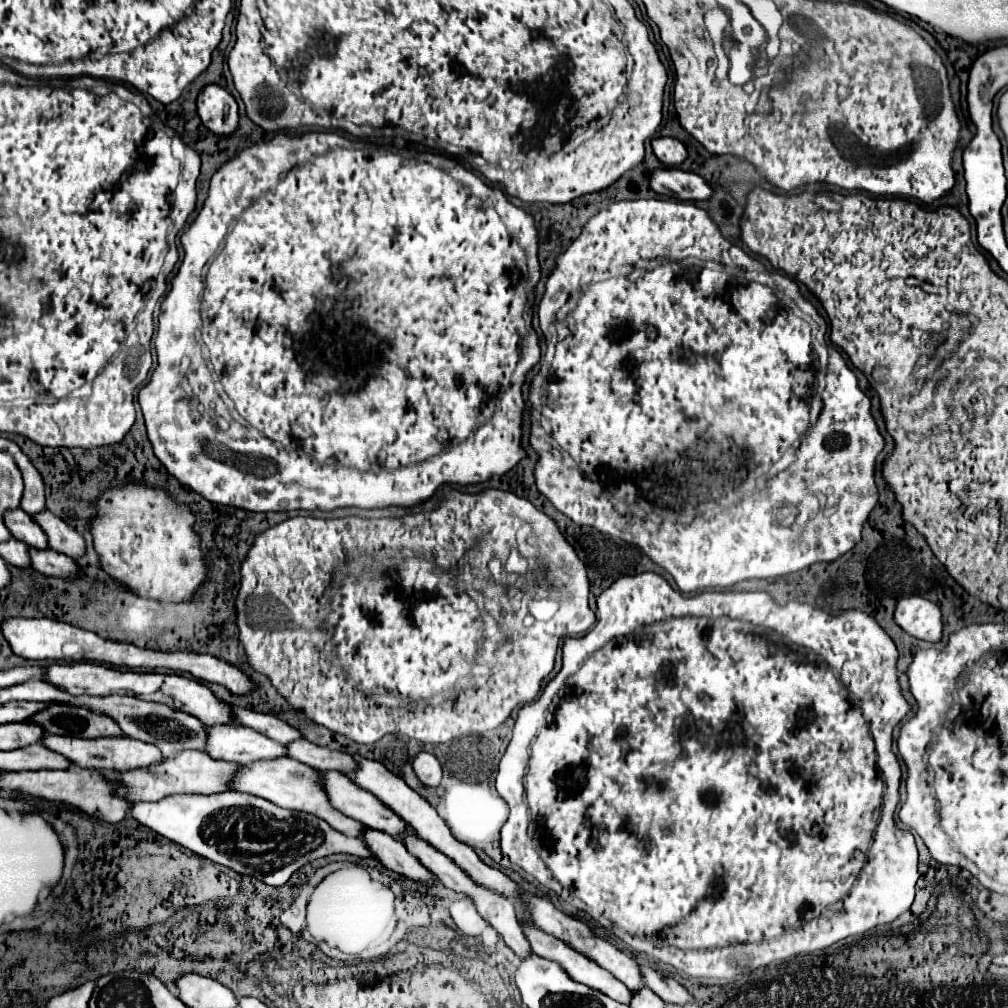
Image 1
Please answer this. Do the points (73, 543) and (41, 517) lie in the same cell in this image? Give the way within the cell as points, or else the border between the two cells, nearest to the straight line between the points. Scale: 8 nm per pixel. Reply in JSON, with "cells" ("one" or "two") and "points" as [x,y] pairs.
{"cells":"one","points":[[58,546]]}

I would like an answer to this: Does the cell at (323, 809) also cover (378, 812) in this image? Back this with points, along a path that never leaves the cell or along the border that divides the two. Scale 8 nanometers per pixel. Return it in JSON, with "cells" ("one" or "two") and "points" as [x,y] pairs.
{"cells":"two","points":[[322,771],[323,784],[326,785],[326,791],[330,796],[331,804],[343,814],[358,820],[368,827]]}

